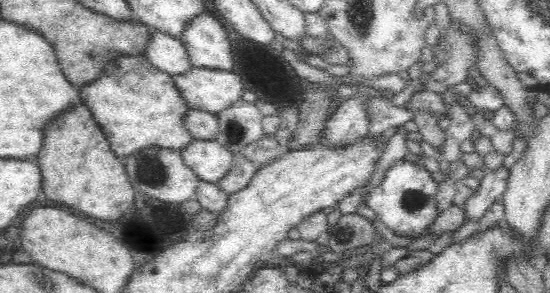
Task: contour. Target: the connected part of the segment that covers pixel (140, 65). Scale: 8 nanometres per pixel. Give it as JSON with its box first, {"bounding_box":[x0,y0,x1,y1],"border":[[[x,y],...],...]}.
{"bounding_box":[79,56,195,162],"border":[[[146,56],[117,58],[93,83],[83,86],[79,93],[85,111],[97,120],[111,149],[123,162],[139,150],[152,147],[182,152],[195,139],[185,127],[185,118],[190,110],[188,101],[181,95],[173,77],[158,70]]]}

